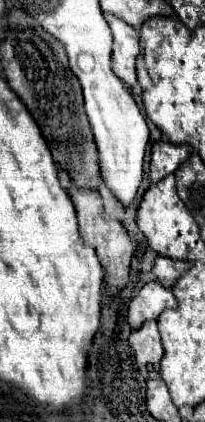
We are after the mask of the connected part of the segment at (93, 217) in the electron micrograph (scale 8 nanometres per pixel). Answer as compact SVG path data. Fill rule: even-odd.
M74 181L70 183L68 187L68 195L70 199L74 201L74 207L76 207L76 215L78 215L78 227L80 227L80 235L82 239L92 245L96 249L96 255L98 259L102 261L102 267L106 271L104 279L110 287L112 293L120 291L126 281L128 281L128 271L130 271L130 261L132 261L132 255L134 255L134 247L132 247L132 241L126 233L126 229L122 227L120 221L116 219L106 219L104 215L104 203L102 203L102 195L96 191L96 189L82 189L78 187Z

